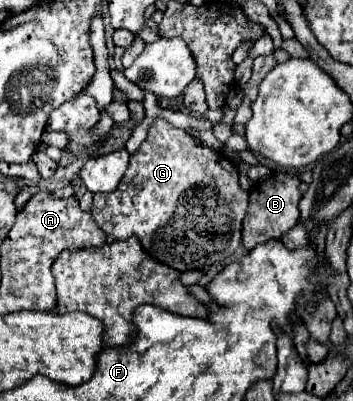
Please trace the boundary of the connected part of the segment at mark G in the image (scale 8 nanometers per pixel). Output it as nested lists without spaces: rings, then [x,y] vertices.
[[[158,119],[148,127],[148,137],[140,151],[130,157],[124,181],[114,193],[96,193],[92,215],[100,229],[112,239],[128,239],[136,235],[146,251],[156,261],[176,269],[190,271],[202,269],[230,257],[240,245],[242,219],[248,207],[248,193],[238,185],[236,165],[220,151],[204,147],[186,131],[176,129],[166,119]]]

